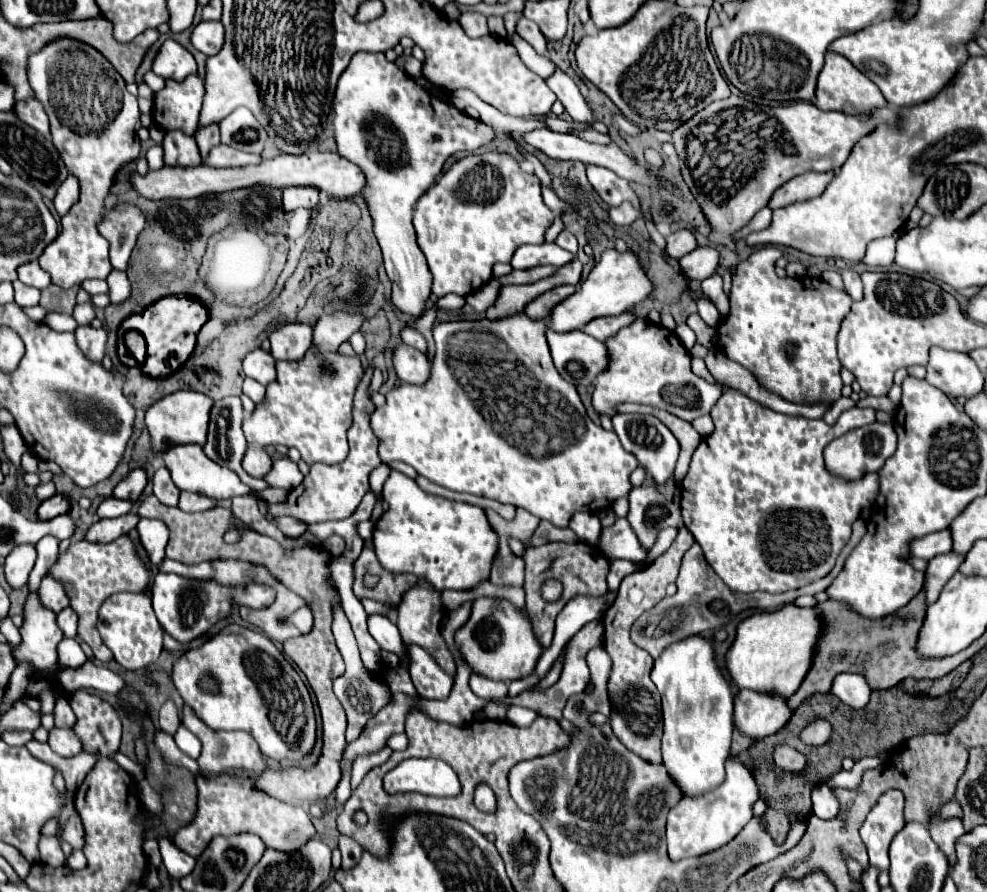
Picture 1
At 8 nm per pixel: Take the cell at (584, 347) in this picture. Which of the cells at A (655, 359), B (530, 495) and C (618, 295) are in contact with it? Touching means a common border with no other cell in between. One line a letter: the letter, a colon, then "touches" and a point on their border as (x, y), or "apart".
A: touches (608, 364)
B: touches (553, 361)
C: touches (563, 332)

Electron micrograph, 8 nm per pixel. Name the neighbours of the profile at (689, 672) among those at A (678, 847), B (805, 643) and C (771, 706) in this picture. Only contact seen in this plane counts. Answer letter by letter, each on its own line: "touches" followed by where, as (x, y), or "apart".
A: touches (715, 787)
B: touches (725, 673)
C: touches (732, 712)

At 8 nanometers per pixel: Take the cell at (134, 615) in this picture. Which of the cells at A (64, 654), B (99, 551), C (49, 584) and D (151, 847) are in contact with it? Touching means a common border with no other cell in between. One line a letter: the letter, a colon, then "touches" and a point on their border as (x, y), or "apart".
A: apart
B: touches (98, 614)
C: apart
D: apart

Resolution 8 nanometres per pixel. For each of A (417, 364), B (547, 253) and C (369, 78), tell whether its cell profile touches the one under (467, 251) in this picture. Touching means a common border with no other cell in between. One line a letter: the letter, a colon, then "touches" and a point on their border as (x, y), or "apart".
A: apart
B: touches (524, 244)
C: touches (416, 236)

